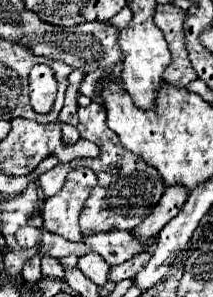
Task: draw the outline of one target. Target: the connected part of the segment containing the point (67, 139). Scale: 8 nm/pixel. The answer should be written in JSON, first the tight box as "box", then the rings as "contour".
{"box":[61,123,80,145],"contour":[[[61,123],[62,139],[66,145],[73,145],[80,139],[80,134],[77,127],[73,125],[63,125]]]}

